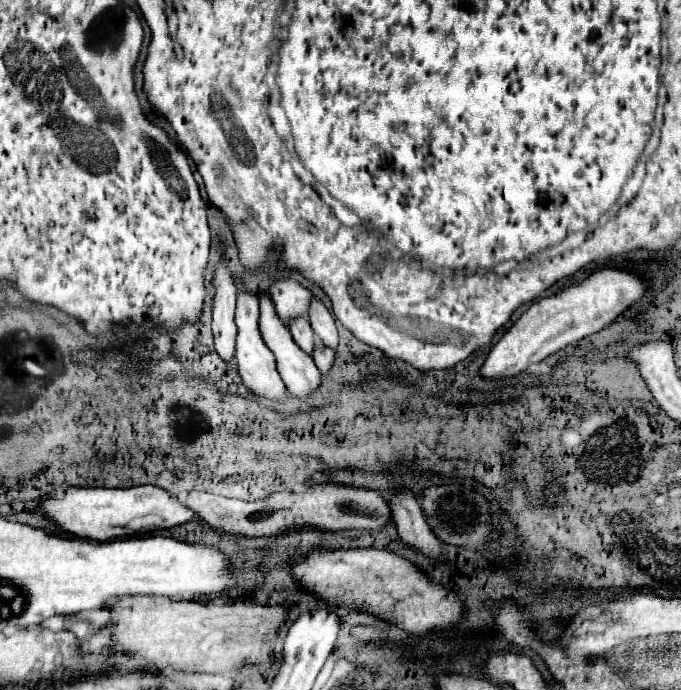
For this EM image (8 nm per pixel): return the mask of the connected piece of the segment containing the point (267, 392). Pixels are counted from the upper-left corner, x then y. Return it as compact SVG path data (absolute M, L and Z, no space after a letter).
M237 282L237 308L235 308L235 324L237 324L237 340L235 340L235 358L239 366L239 374L247 388L251 388L255 394L271 398L275 402L283 402L287 398L287 388L283 386L283 380L279 378L279 372L275 368L275 356L267 350L261 334L259 334L259 298L251 292L247 292L245 284Z

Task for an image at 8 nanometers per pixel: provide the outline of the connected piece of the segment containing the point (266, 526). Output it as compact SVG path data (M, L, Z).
M315 484L305 486L303 492L279 492L271 494L271 498L257 500L257 502L245 502L235 498L223 498L209 492L189 492L183 500L187 508L195 512L195 516L203 518L209 526L223 530L223 532L239 532L247 536L263 536L263 534L275 534L281 528L293 528L311 524L321 530L379 530L387 524L387 518L391 514L387 502L381 498L377 490L359 490L345 484Z

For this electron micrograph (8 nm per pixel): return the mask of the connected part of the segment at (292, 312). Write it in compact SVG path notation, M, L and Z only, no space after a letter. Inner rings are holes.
M293 278L275 280L269 288L269 294L271 294L271 300L275 304L279 318L289 320L299 314L307 316L307 310L311 304L311 292L297 280Z

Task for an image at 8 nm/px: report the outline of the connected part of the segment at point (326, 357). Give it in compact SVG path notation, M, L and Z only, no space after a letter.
M317 344L317 346L315 346L315 350L313 350L313 354L311 354L311 358L313 358L315 366L317 366L323 374L327 374L327 372L329 372L329 368L331 368L331 364L333 364L335 352L333 352L329 346Z

